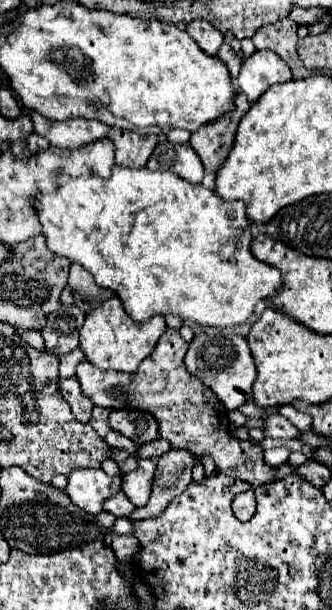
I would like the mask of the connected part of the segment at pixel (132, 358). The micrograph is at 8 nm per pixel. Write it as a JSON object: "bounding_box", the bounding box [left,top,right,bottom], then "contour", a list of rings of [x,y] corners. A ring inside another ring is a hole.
{"bounding_box":[81,298,167,374],"contour":[[[109,298],[101,302],[95,310],[91,310],[91,314],[87,314],[81,328],[81,350],[93,366],[99,366],[99,370],[133,374],[141,360],[155,350],[155,344],[165,330],[167,326],[163,316],[151,318],[149,322],[133,322],[123,310],[123,302],[119,302],[119,298]]]}

